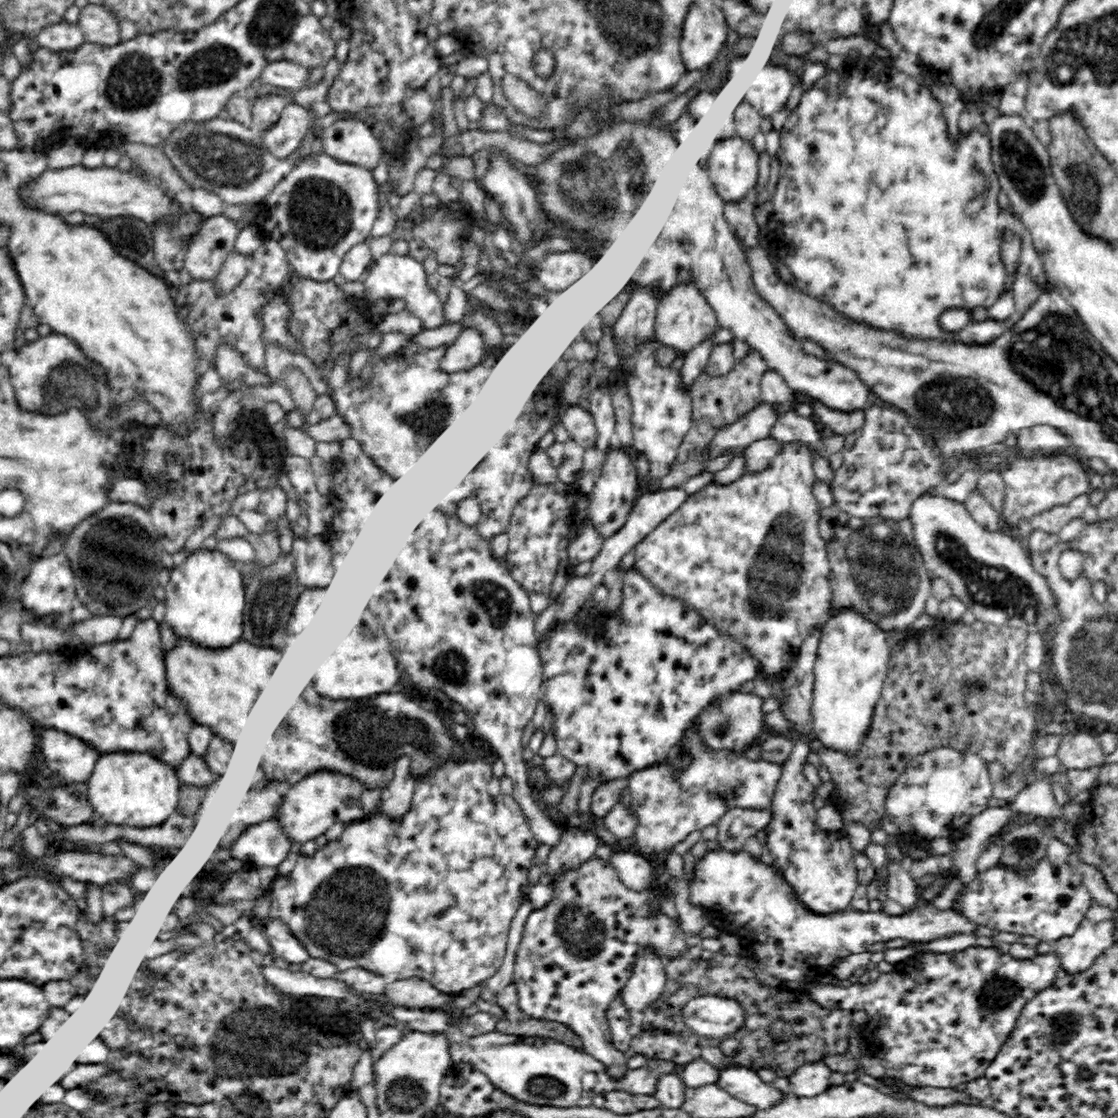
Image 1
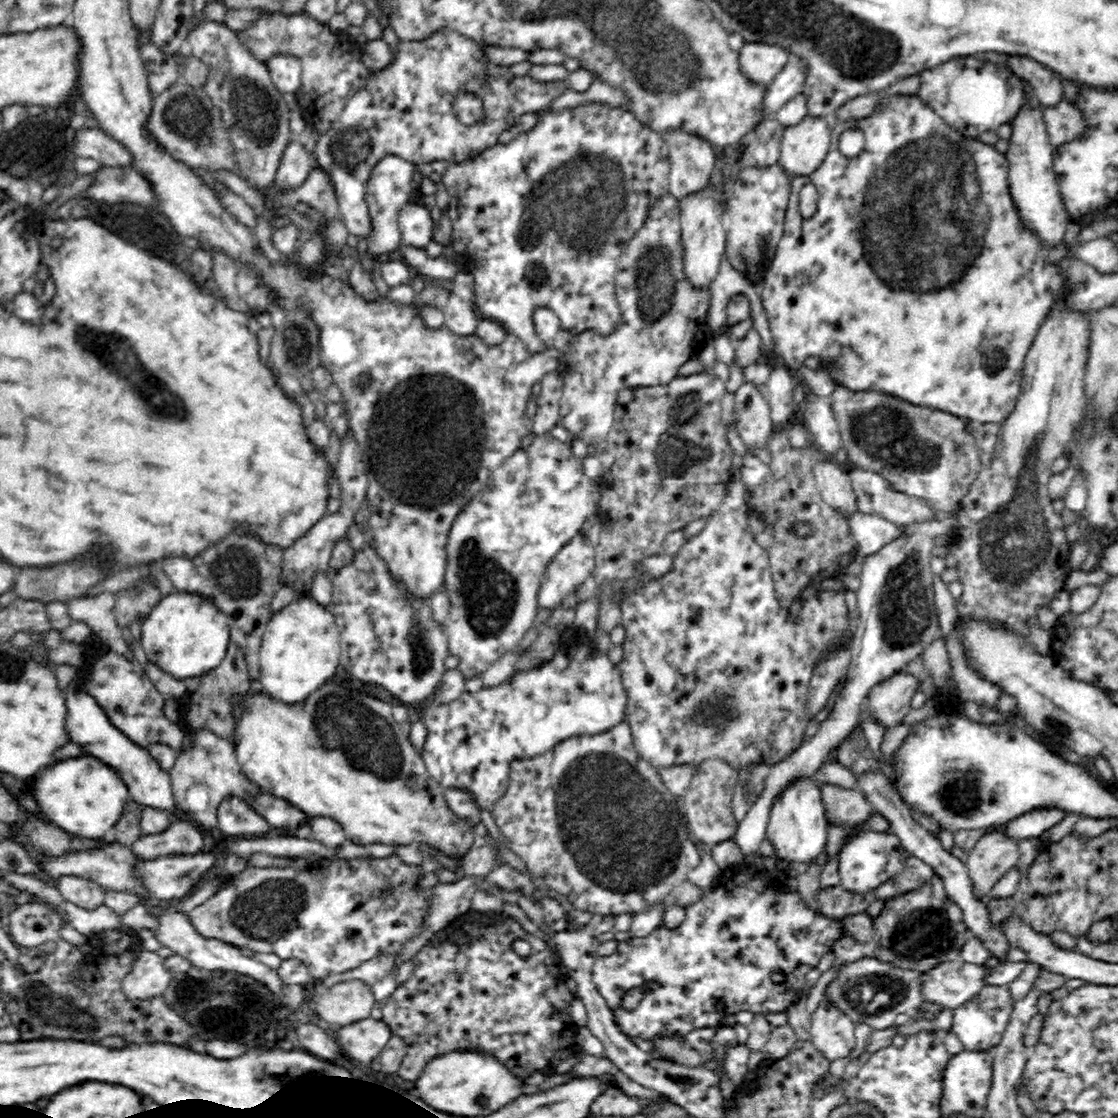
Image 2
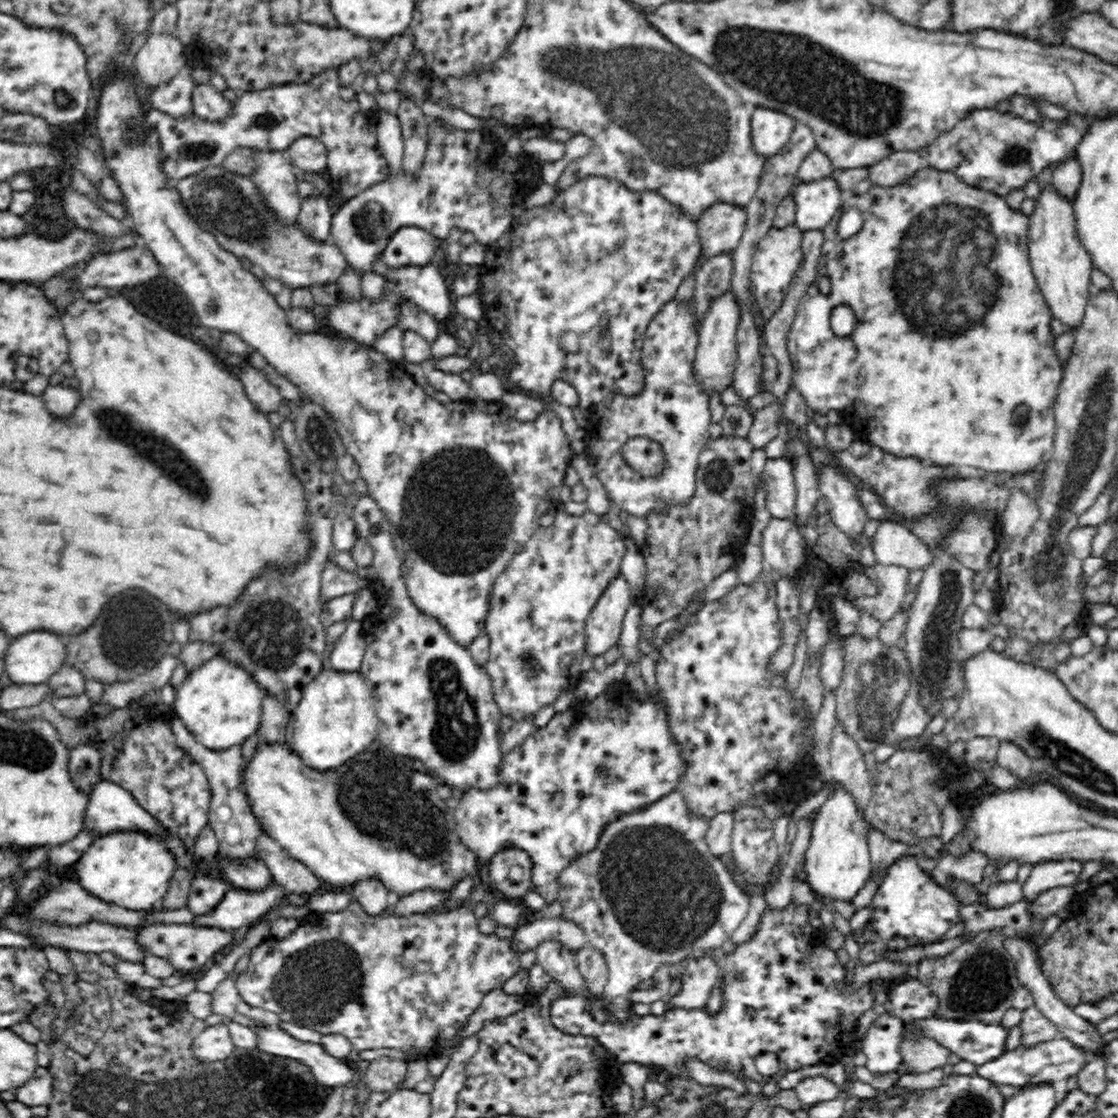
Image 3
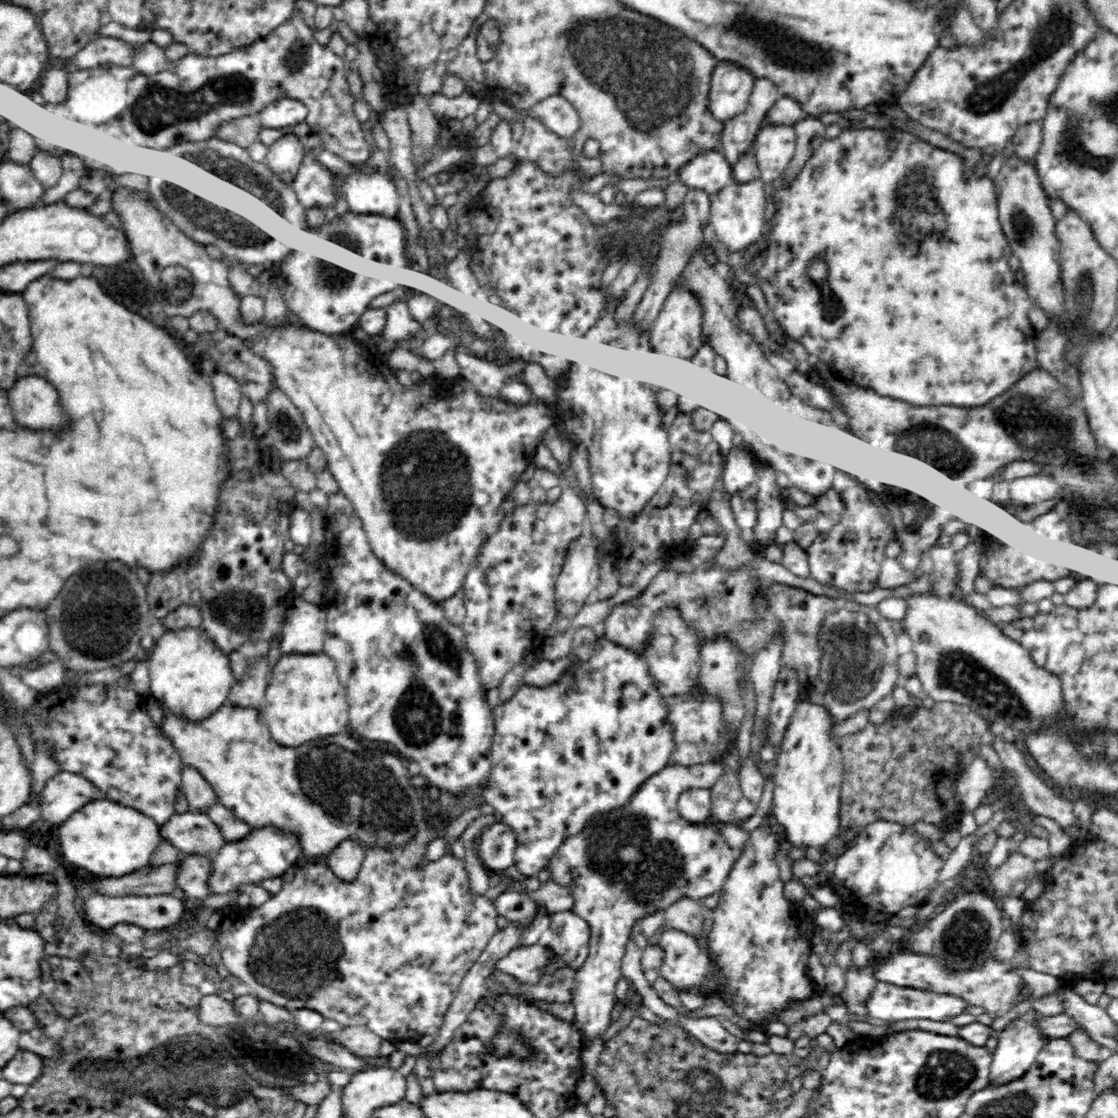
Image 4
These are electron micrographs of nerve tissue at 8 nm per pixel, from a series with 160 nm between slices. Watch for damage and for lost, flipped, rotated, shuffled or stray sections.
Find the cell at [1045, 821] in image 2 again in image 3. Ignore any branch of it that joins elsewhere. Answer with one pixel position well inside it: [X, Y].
[1044, 876]

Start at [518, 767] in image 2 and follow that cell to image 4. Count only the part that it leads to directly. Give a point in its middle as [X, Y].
[637, 862]

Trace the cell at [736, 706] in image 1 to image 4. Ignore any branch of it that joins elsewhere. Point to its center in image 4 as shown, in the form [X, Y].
[695, 806]

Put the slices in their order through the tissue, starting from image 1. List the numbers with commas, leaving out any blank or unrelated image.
1, 4, 3, 2

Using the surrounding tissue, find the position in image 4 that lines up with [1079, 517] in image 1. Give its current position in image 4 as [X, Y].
[1047, 598]

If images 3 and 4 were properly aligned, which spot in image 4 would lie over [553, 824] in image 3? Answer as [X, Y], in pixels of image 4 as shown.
[524, 802]

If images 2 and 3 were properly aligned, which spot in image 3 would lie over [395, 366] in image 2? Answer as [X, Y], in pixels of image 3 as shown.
[423, 436]

